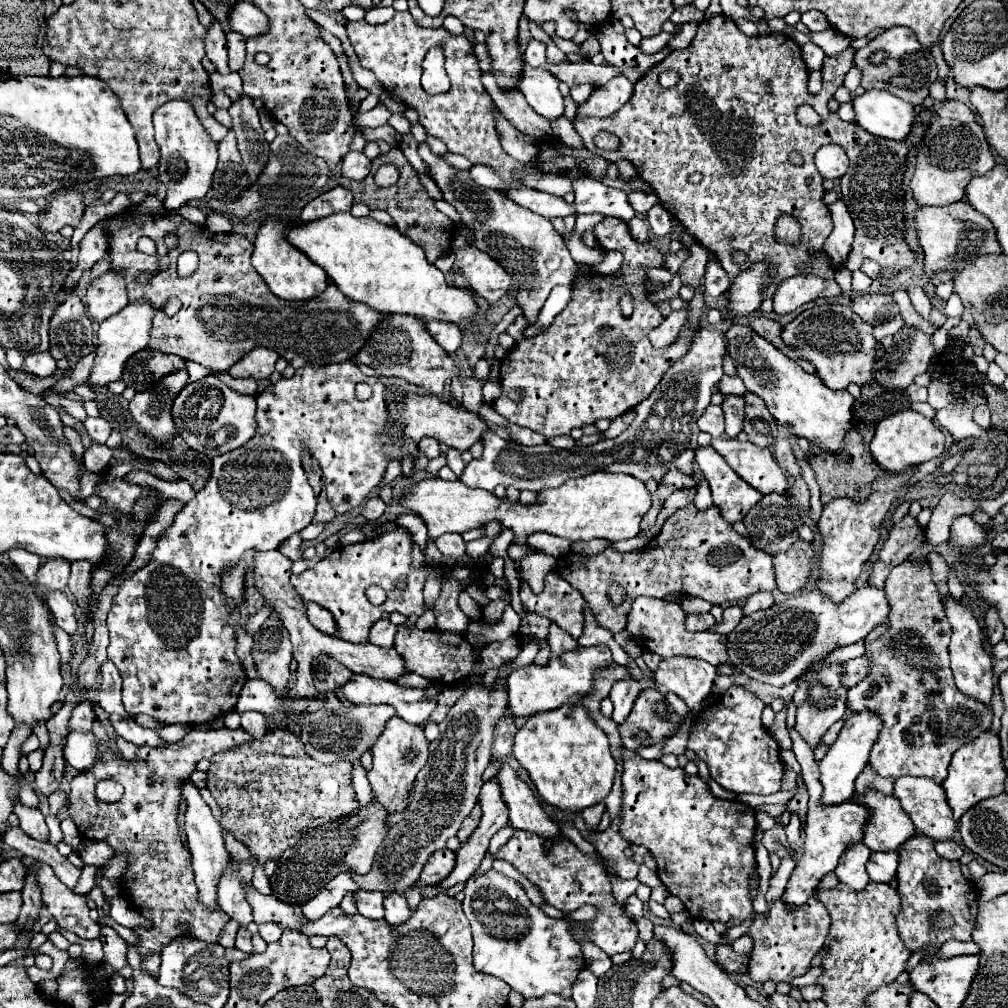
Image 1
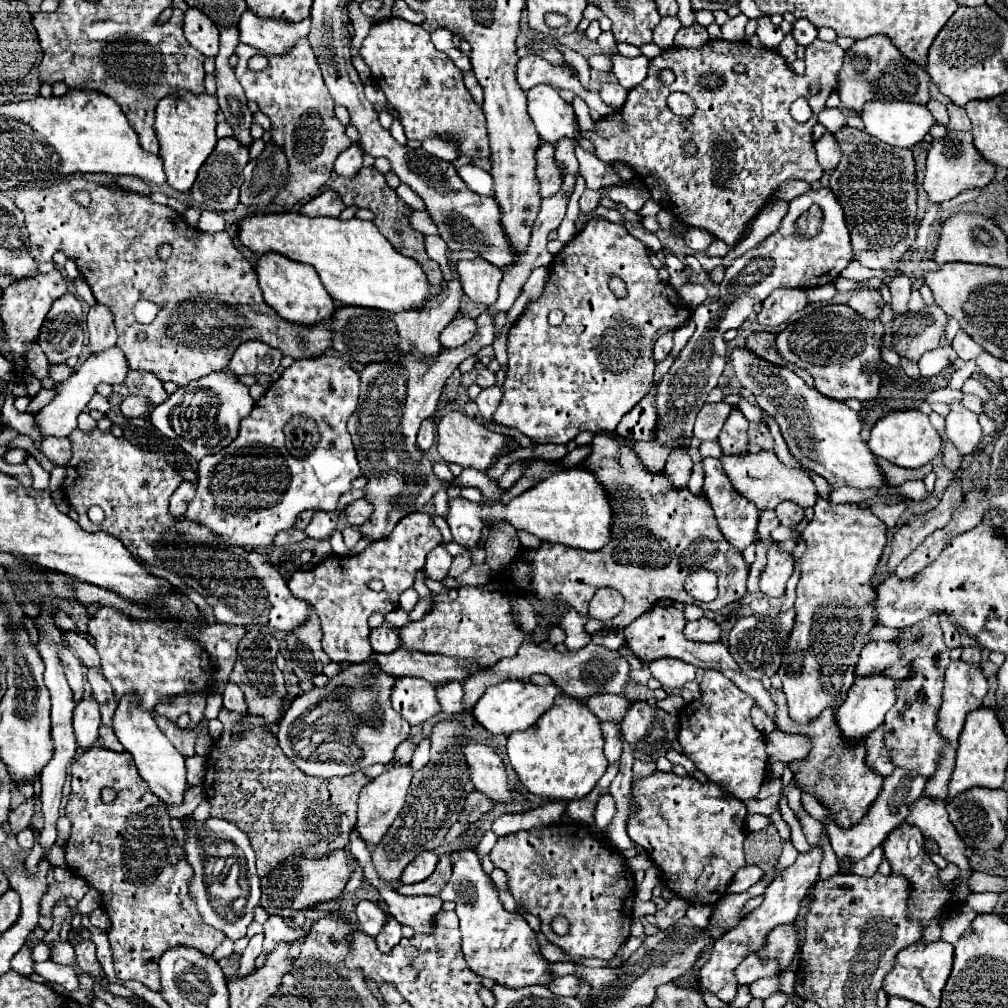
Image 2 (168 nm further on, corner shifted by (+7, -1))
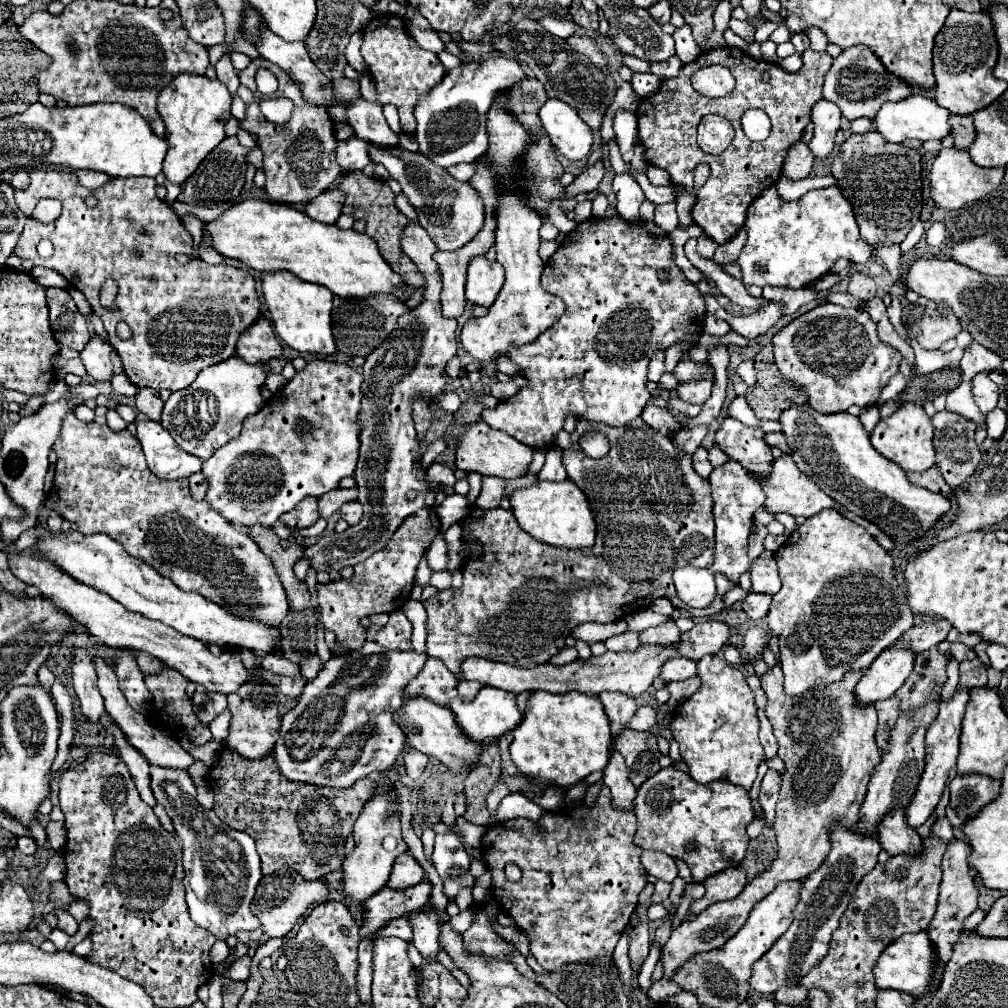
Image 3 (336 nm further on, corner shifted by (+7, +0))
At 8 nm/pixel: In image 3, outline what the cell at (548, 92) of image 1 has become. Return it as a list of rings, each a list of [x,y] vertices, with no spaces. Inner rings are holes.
[[[548,98],[538,110],[538,118],[548,132],[552,144],[568,160],[586,158],[592,146],[592,132],[570,104]]]

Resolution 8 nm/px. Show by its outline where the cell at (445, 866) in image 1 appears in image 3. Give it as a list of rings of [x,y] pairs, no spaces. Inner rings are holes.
[[[406,852],[406,854],[396,858],[388,886],[402,890],[402,888],[416,886],[418,882],[422,882],[422,878],[424,878],[424,868],[420,866],[420,862],[410,852]]]

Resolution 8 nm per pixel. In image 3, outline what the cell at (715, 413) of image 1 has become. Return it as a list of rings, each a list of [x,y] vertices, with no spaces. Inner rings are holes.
[[[736,396],[730,404],[728,404],[728,416],[738,418],[740,422],[746,422],[748,426],[758,426],[760,420],[756,418],[756,414],[752,412],[752,408],[748,408],[746,400],[742,396]]]

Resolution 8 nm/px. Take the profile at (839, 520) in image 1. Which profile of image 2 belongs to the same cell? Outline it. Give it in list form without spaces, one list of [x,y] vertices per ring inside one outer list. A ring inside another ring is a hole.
[[[818,495],[814,519],[802,531],[802,539],[806,543],[806,551],[796,563],[800,569],[794,605],[796,619],[782,655],[778,675],[782,679],[782,691],[788,699],[790,717],[796,723],[810,723],[814,717],[818,717],[818,713],[822,713],[822,709],[838,705],[846,699],[846,693],[856,679],[858,655],[862,647],[870,643],[870,631],[878,623],[876,613],[872,613],[872,603],[876,597],[872,579],[876,577],[876,565],[886,547],[886,525],[874,517],[870,509],[828,503]]]

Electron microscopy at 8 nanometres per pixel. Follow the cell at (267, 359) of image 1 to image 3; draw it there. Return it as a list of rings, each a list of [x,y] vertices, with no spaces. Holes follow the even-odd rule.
[[[260,318],[252,328],[248,328],[236,344],[236,356],[248,364],[264,364],[272,358],[282,356],[282,346],[266,318]]]

